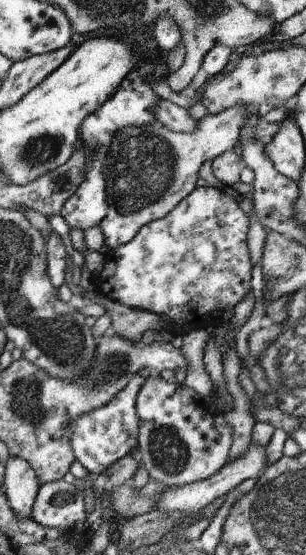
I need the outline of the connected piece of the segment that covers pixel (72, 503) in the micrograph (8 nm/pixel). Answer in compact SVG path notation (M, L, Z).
M62 479L41 484L31 504L30 516L48 528L83 530L86 515L82 490Z

